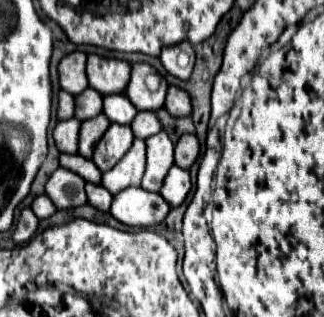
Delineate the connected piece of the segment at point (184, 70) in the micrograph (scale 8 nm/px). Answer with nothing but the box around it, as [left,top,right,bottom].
[160,41,196,79]

